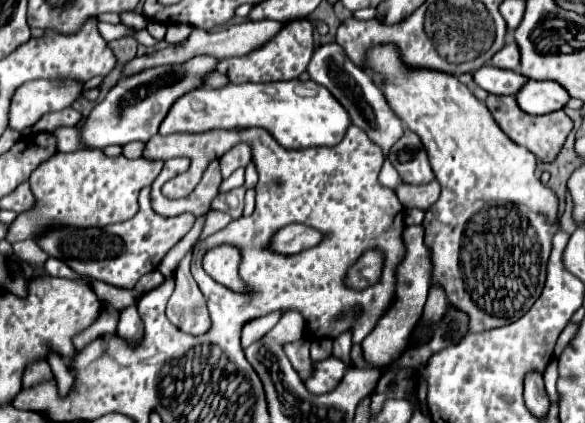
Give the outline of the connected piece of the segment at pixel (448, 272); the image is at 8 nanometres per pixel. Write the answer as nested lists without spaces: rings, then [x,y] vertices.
[[[394,43],[370,47],[366,51],[364,63],[368,75],[382,77],[380,89],[390,109],[402,119],[402,123],[408,129],[420,135],[428,151],[436,179],[442,185],[440,199],[424,211],[422,221],[422,227],[426,231],[424,241],[432,249],[432,281],[438,281],[444,287],[450,305],[470,315],[470,331],[482,333],[494,327],[502,327],[506,323],[514,323],[534,305],[534,291],[538,299],[544,287],[546,263],[552,249],[552,235],[558,231],[558,197],[552,189],[540,183],[536,175],[536,157],[528,149],[514,145],[500,131],[488,107],[482,101],[478,101],[470,93],[470,89],[458,81],[456,75],[436,69],[406,67]]]

